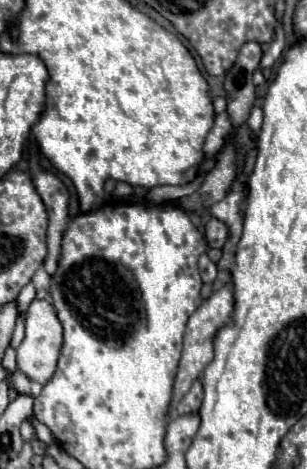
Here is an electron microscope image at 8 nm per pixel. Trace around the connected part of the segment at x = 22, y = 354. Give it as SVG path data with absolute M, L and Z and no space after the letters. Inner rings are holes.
M34 299L26 313L26 337L18 347L18 369L30 377L30 381L46 385L50 377L54 375L54 369L58 365L58 357L62 351L62 323L56 317L54 307L42 299Z

